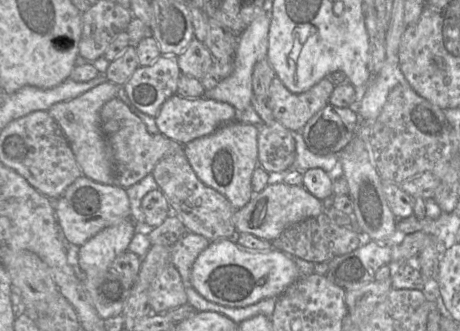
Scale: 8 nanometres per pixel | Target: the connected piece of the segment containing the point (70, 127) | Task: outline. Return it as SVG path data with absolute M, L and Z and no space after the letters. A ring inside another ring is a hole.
M106 81L72 100L58 102L48 110L67 138L82 174L106 185L117 184L117 179L111 147L100 126L100 111L106 102L117 96L118 87Z

